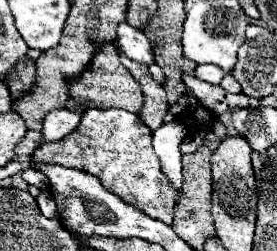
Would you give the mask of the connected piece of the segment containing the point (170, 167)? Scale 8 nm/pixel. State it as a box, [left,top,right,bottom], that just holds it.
[153,121,187,191]

